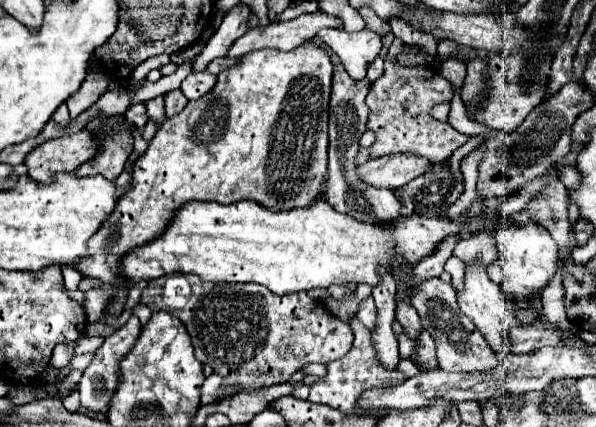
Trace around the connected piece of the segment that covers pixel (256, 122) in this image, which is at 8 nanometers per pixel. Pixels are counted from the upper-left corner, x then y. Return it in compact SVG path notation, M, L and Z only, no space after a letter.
M305 40L289 52L275 48L255 50L239 58L235 66L221 70L217 84L203 94L201 100L187 102L179 114L167 118L159 126L147 152L135 162L131 188L119 198L113 218L109 218L89 240L89 254L79 262L79 272L97 278L103 284L125 286L117 276L121 254L157 238L169 224L173 210L183 202L213 200L231 204L237 200L255 200L271 210L309 206L317 198L319 186L327 176L327 112L331 78L331 58L325 48L317 46L313 40Z

